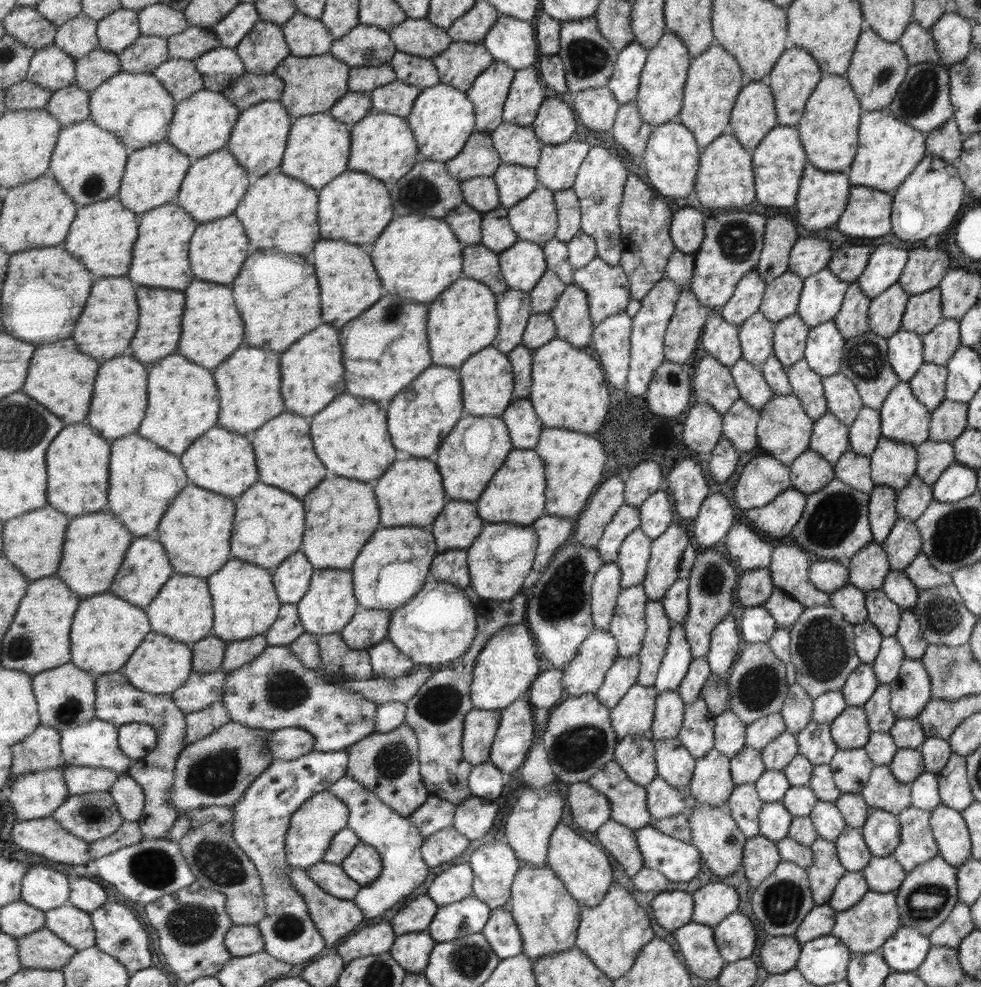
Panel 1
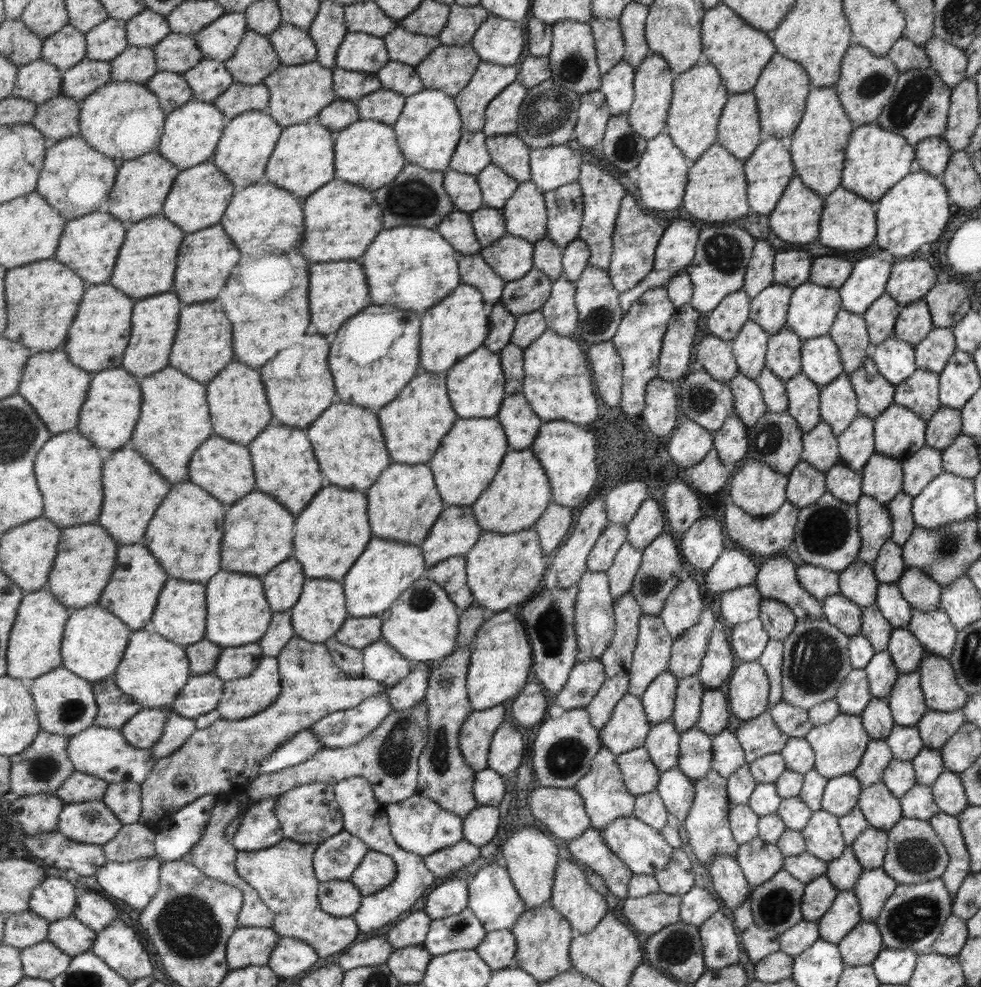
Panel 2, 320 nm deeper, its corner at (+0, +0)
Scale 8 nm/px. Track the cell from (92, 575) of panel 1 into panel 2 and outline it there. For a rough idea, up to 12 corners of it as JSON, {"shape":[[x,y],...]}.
{"shape":[[99,524],[63,530],[48,588],[70,610],[96,604],[117,542]]}

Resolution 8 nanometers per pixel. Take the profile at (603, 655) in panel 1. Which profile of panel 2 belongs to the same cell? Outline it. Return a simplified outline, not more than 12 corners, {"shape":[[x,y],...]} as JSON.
{"shape":[[600,658],[578,662],[555,703],[586,708],[606,679]]}

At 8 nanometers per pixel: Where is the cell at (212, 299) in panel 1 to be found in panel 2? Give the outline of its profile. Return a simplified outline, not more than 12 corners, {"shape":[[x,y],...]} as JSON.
{"shape":[[219,300],[181,310],[171,366],[213,380],[233,360]]}

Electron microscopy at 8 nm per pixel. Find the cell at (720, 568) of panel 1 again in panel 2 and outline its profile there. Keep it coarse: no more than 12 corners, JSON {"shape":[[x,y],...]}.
{"shape":[[719,619],[701,620],[674,642],[668,670],[679,681],[698,675]]}

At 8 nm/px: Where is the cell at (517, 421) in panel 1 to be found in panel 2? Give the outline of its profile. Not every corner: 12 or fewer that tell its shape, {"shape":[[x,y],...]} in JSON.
{"shape":[[523,393],[496,419],[512,450],[530,449],[544,425]]}

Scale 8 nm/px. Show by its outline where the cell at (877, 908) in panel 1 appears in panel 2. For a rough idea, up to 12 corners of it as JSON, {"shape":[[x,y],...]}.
{"shape":[[873,920],[836,946],[847,966],[870,965],[883,949]]}

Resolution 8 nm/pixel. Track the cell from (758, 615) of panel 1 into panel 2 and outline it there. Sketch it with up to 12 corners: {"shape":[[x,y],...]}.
{"shape":[[758,618],[732,626],[739,662],[759,660],[769,638]]}

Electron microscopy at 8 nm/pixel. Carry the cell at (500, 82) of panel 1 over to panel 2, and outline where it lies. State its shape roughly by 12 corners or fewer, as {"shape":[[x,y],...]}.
{"shape":[[480,62],[455,97],[465,132],[483,131],[489,103],[518,65]]}

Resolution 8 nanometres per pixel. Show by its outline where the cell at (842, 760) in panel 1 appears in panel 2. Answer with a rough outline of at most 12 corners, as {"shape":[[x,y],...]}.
{"shape":[[851,772],[829,778],[820,809],[845,816],[860,790]]}

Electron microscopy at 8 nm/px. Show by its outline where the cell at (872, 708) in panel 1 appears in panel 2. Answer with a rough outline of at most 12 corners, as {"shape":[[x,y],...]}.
{"shape":[[871,697],[858,717],[870,739],[894,725],[887,701]]}

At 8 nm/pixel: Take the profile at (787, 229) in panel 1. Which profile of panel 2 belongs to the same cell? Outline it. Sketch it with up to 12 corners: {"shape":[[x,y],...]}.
{"shape":[[757,239],[744,270],[742,291],[750,299],[773,284],[775,251]]}

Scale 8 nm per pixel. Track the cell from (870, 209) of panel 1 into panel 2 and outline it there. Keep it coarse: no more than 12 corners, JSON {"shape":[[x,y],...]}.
{"shape":[[842,187],[822,199],[819,244],[873,246],[873,204]]}

